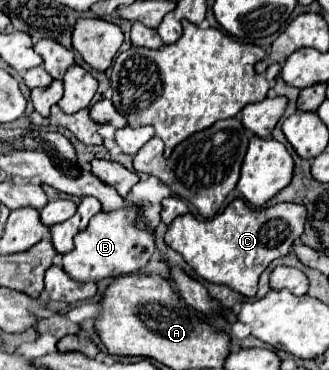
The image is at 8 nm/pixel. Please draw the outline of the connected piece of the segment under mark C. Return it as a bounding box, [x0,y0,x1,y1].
[164,200,306,296]

